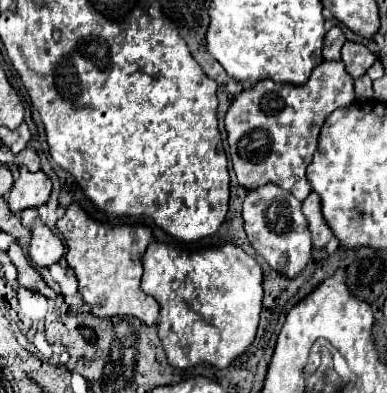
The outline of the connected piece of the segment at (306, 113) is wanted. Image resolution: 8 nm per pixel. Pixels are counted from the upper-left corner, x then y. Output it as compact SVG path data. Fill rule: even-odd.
M326 59L312 71L304 85L264 79L242 91L224 117L228 149L238 183L248 191L266 183L276 183L290 191L298 201L304 201L310 193L306 167L312 163L318 145L318 131L334 109L348 107L352 101L354 81L346 71L344 61Z

